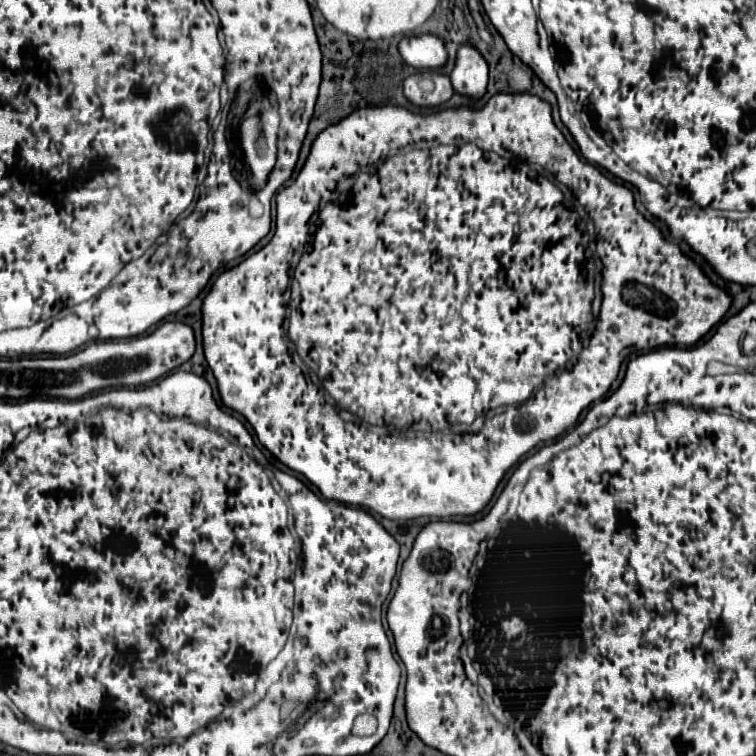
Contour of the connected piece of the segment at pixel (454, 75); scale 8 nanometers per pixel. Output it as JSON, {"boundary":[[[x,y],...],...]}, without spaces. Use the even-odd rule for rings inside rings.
{"boundary":[[[469,42],[459,44],[455,68],[451,72],[451,82],[455,92],[473,98],[483,96],[487,88],[487,74],[489,74],[489,66],[485,58],[477,50],[473,50]]]}

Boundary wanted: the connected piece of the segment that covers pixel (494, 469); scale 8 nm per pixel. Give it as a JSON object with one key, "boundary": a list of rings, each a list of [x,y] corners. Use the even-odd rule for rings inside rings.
{"boundary":[[[497,92],[485,102],[481,108],[469,108],[467,104],[463,106],[453,106],[453,108],[443,108],[443,110],[433,110],[433,112],[411,112],[405,106],[377,106],[377,108],[357,108],[337,124],[327,126],[323,132],[317,134],[311,154],[301,168],[297,180],[291,185],[283,187],[277,193],[277,213],[276,228],[273,238],[269,240],[267,246],[245,258],[239,266],[233,266],[217,276],[213,282],[211,290],[203,298],[201,306],[201,334],[203,334],[203,352],[209,368],[213,370],[213,376],[217,380],[219,396],[223,406],[239,412],[255,430],[259,442],[287,468],[303,474],[311,484],[319,488],[319,492],[327,500],[337,500],[343,504],[357,504],[361,508],[367,508],[371,512],[377,512],[383,518],[389,520],[411,520],[411,518],[421,518],[421,516],[435,516],[435,518],[449,518],[449,516],[475,516],[479,514],[491,500],[497,484],[501,482],[503,474],[519,462],[527,452],[531,452],[537,444],[553,440],[561,436],[569,426],[573,426],[579,418],[579,414],[599,400],[603,396],[611,382],[617,378],[621,362],[625,358],[625,352],[631,348],[651,352],[655,348],[689,346],[699,342],[715,324],[721,322],[721,318],[727,314],[727,310],[733,304],[733,296],[713,284],[705,272],[689,258],[683,254],[679,244],[667,242],[663,238],[663,232],[649,222],[643,214],[637,212],[635,202],[633,202],[633,192],[617,184],[609,178],[605,178],[595,166],[581,162],[581,158],[575,154],[575,150],[569,146],[561,130],[553,124],[551,118],[551,106],[549,102],[541,100],[539,96],[527,94],[527,92]],[[475,140],[497,140],[501,142],[507,150],[511,152],[505,154],[495,154],[495,152],[485,152],[481,150]],[[429,142],[465,142],[465,144],[429,144]],[[541,166],[549,168],[555,172],[555,178],[563,184],[567,184],[577,200],[585,204],[589,216],[595,222],[597,228],[597,252],[601,254],[603,260],[603,278],[601,278],[601,291],[597,287],[597,271],[594,277],[595,292],[593,299],[593,262],[585,252],[581,252],[583,244],[573,244],[573,240],[565,240],[561,236],[561,224],[565,224],[565,214],[571,214],[571,208],[567,208],[567,200],[563,198],[561,188],[557,186],[555,178],[545,178],[543,174],[537,176],[537,172],[549,172]],[[355,174],[355,184],[351,188],[351,196],[345,202],[329,200],[331,194],[329,190],[335,188],[337,180],[341,176],[351,176]],[[429,204],[451,204],[455,208],[453,216],[429,216],[429,212],[441,212],[441,208],[429,208]],[[307,240],[307,248],[299,250],[299,262],[293,272],[293,284],[289,288],[291,298],[289,298],[289,330],[287,338],[295,344],[297,350],[305,350],[307,346],[307,306],[309,306],[309,318],[313,318],[313,332],[317,334],[315,338],[309,336],[309,356],[303,356],[303,362],[307,364],[309,370],[313,370],[319,380],[321,388],[339,404],[339,408],[351,412],[355,416],[353,422],[341,420],[341,416],[335,412],[333,406],[329,406],[323,398],[323,392],[319,386],[313,386],[313,382],[301,374],[301,370],[293,364],[291,354],[285,346],[285,334],[283,334],[283,320],[285,320],[285,300],[283,292],[289,284],[289,262],[291,262],[291,252],[299,246],[303,246]],[[591,320],[594,327],[599,324],[591,336],[589,348],[583,350],[583,342],[589,336],[591,330]],[[503,408],[495,418],[485,418],[485,424],[481,432],[473,434],[469,428],[475,422],[475,418],[487,414],[489,410]]]}

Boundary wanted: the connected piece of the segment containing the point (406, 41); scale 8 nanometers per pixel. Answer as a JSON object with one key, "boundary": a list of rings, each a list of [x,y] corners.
{"boundary":[[[425,34],[419,38],[403,38],[399,42],[399,54],[413,68],[439,68],[447,60],[443,42],[437,36]]]}

